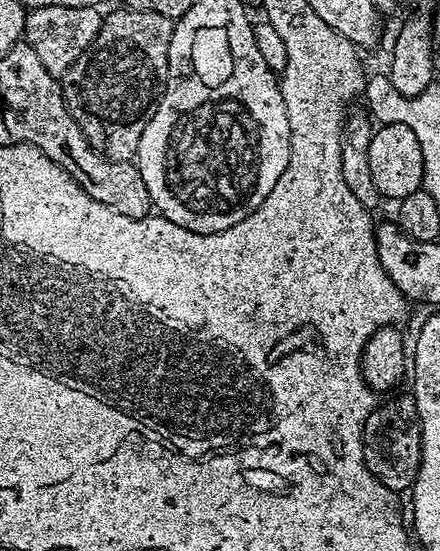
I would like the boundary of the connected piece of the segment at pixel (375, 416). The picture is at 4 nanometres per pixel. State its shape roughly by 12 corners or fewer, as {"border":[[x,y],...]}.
{"border":[[404,392],[364,425],[364,463],[383,486],[411,491],[420,417]]}

